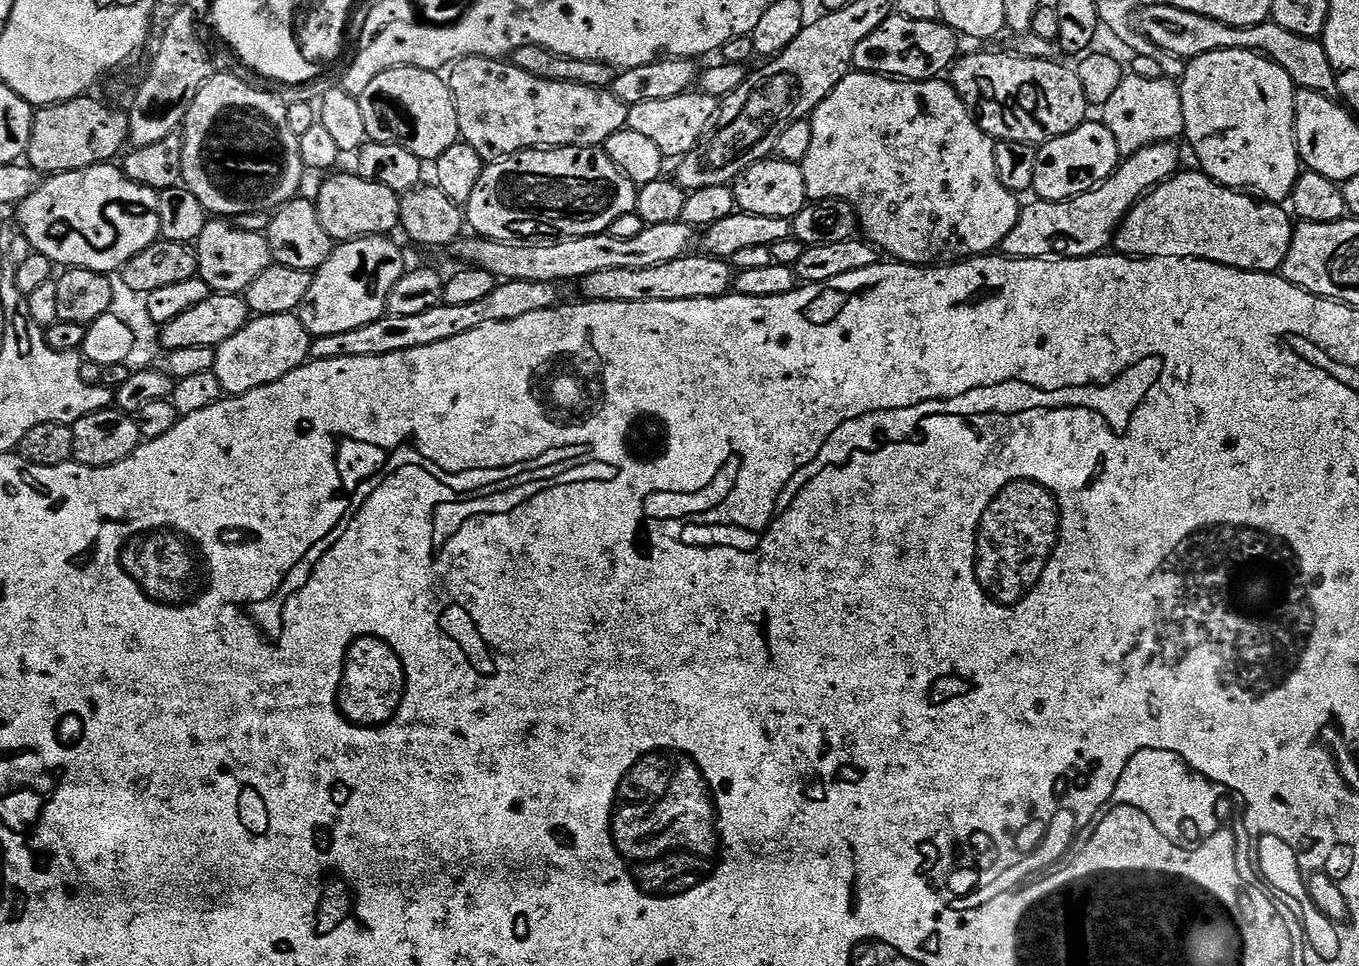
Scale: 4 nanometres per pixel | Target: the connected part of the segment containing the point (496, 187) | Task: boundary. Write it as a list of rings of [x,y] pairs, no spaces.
[[[600,146],[529,148],[489,163],[466,205],[466,224],[477,236],[498,242],[532,242],[537,238],[603,236],[622,214],[636,211],[637,185],[624,177]]]

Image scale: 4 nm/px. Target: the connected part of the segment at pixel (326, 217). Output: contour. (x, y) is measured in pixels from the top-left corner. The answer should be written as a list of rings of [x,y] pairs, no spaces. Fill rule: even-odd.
[[[348,172],[341,176],[329,175],[329,180],[314,195],[322,230],[330,234],[333,242],[357,240],[363,236],[388,236],[397,231],[400,228],[401,193],[390,190],[390,186],[382,186]]]

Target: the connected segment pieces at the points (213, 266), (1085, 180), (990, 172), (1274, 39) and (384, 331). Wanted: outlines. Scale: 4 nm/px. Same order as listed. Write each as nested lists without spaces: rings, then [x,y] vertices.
[[[224,218],[209,219],[200,237],[194,241],[194,247],[198,254],[199,279],[204,280],[213,293],[243,294],[250,282],[254,282],[254,278],[262,274],[262,270],[274,263],[267,235],[242,230],[234,222]]]
[[[1085,122],[1079,124],[1070,134],[1053,136],[1036,148],[1034,162],[1033,193],[1042,200],[1072,200],[1084,192],[1104,183],[1116,171],[1122,153],[1118,142],[1114,142],[1114,134],[1103,122]]]
[[[853,70],[848,73],[846,78],[842,78],[842,82],[838,82],[838,86],[834,86],[832,93],[817,106],[810,119],[812,121],[810,150],[802,165],[809,201],[848,201],[856,212],[859,227],[862,232],[863,230],[865,232],[863,235],[875,244],[881,253],[889,252],[892,255],[889,257],[917,266],[924,266],[929,262],[948,262],[953,258],[975,258],[999,249],[1003,245],[1006,234],[1010,234],[1010,230],[1014,230],[1020,217],[1022,204],[1021,201],[1016,201],[1019,200],[1017,193],[1006,190],[1006,186],[1002,186],[1002,182],[998,182],[998,170],[994,166],[994,150],[997,141],[982,131],[972,111],[965,106],[951,83],[940,78],[934,80],[885,78],[875,76],[872,72]]]
[[[1167,3],[1143,8],[1137,15],[1138,28],[1151,41],[1155,48],[1189,60],[1204,53],[1218,49],[1246,49],[1268,57],[1276,65],[1282,66],[1292,79],[1297,89],[1305,92],[1322,92],[1332,94],[1337,91],[1336,73],[1332,71],[1323,43],[1315,37],[1294,34],[1285,30],[1271,20],[1253,27],[1230,27],[1206,15],[1194,14],[1193,11],[1178,10]]]
[[[506,280],[497,283],[496,289],[486,294],[486,298],[481,298],[478,302],[470,302],[467,306],[450,306],[442,302],[430,310],[422,310],[422,314],[394,314],[393,316],[385,314],[366,326],[358,326],[358,330],[317,336],[312,341],[310,356],[314,360],[370,358],[394,354],[418,346],[434,346],[434,342],[446,342],[478,326],[486,326],[494,322],[510,322],[514,318],[522,318],[522,314],[555,308],[562,300],[560,288],[559,283]]]

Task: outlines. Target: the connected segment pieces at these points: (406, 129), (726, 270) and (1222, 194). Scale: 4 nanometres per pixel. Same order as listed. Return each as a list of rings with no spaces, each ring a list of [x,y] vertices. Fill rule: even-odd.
[[[417,68],[386,70],[362,90],[358,99],[368,140],[402,146],[421,162],[435,162],[460,140],[458,110],[454,110],[454,98],[440,72]]]
[[[689,254],[674,258],[674,262],[662,262],[662,266],[646,266],[634,270],[597,270],[579,281],[578,288],[585,301],[591,302],[682,302],[694,298],[718,298],[727,296],[734,288],[734,269],[727,259],[707,254]]]
[[[1199,170],[1184,171],[1177,171],[1171,180],[1156,185],[1130,213],[1134,227],[1152,228],[1152,244],[1145,246],[1143,255],[1209,260],[1212,264],[1237,268],[1243,272],[1279,273],[1292,241],[1293,217],[1287,211],[1284,213],[1279,203],[1261,202],[1247,191],[1224,188],[1217,180],[1211,180]]]

